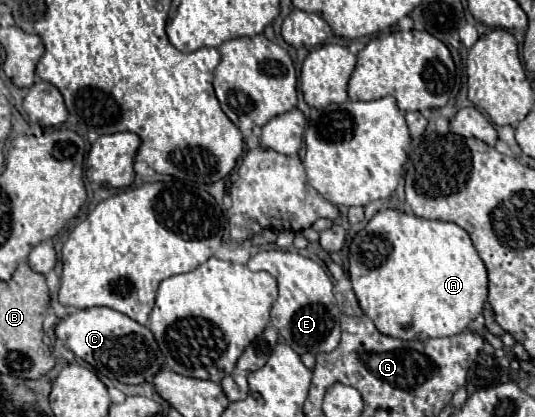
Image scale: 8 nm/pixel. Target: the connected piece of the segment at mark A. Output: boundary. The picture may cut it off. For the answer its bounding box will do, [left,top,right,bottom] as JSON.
[350,209,488,339]

